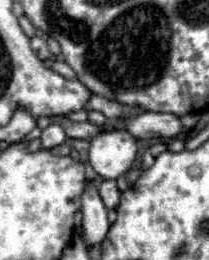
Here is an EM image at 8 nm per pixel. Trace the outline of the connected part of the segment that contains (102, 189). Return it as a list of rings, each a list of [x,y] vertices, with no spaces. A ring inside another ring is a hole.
[[[113,179],[103,181],[99,185],[99,195],[101,195],[101,199],[103,199],[107,209],[115,209],[115,205],[119,203],[119,197],[121,197],[121,193],[117,189],[117,181],[113,181]]]

